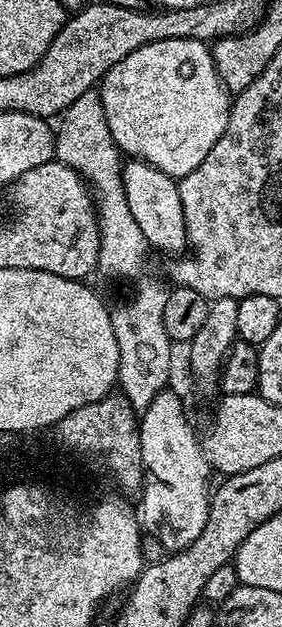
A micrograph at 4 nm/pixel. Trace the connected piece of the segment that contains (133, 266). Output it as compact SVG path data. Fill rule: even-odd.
M93 87L83 92L78 100L62 113L60 124L57 124L54 133L54 157L56 161L67 164L70 168L80 174L90 186L94 195L97 207L97 219L100 224L100 250L97 257L98 275L103 276L125 276L135 277L137 286L133 296L127 302L116 306L110 311L112 332L115 334L115 342L119 349L119 368L117 369L118 389L120 393L132 404L134 410L140 412L145 410L147 405L161 390L168 387L169 376L171 374L171 349L173 343L167 336L166 328L163 323L163 309L167 302L168 287L163 286L150 272L149 254L151 247L143 232L140 231L139 224L132 217L131 208L126 202L126 190L122 182L123 156L114 143L111 130L107 125L106 112L103 111L101 93Z

